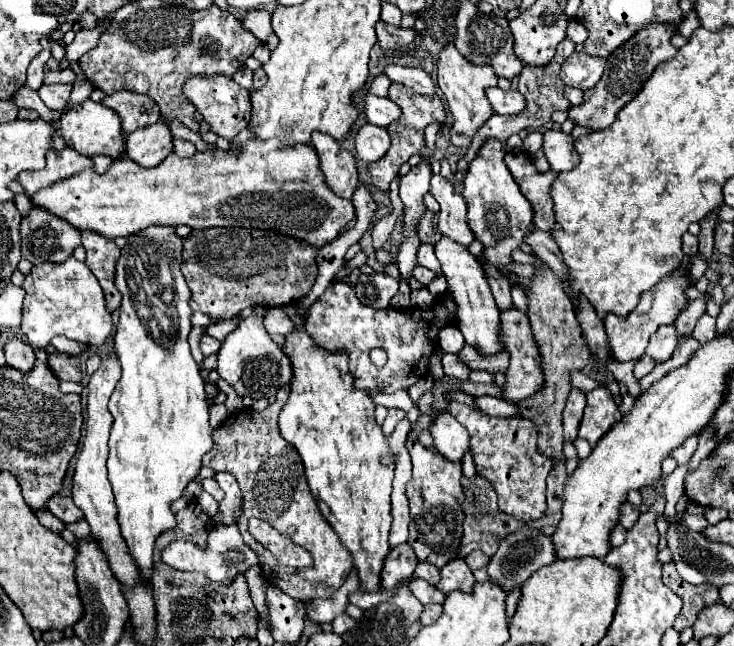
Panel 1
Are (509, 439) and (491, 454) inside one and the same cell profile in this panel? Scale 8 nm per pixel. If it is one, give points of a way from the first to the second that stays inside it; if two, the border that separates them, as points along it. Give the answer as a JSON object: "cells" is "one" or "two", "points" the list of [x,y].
{"cells":"one","points":[[498,449]]}

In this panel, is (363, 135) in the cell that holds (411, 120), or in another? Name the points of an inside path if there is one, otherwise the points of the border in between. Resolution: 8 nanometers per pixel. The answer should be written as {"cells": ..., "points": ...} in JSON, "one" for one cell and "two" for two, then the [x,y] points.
{"cells":"two","points":[[369,164],[377,163],[377,160],[381,160],[389,151],[391,137],[389,132],[387,132],[387,128]]}

